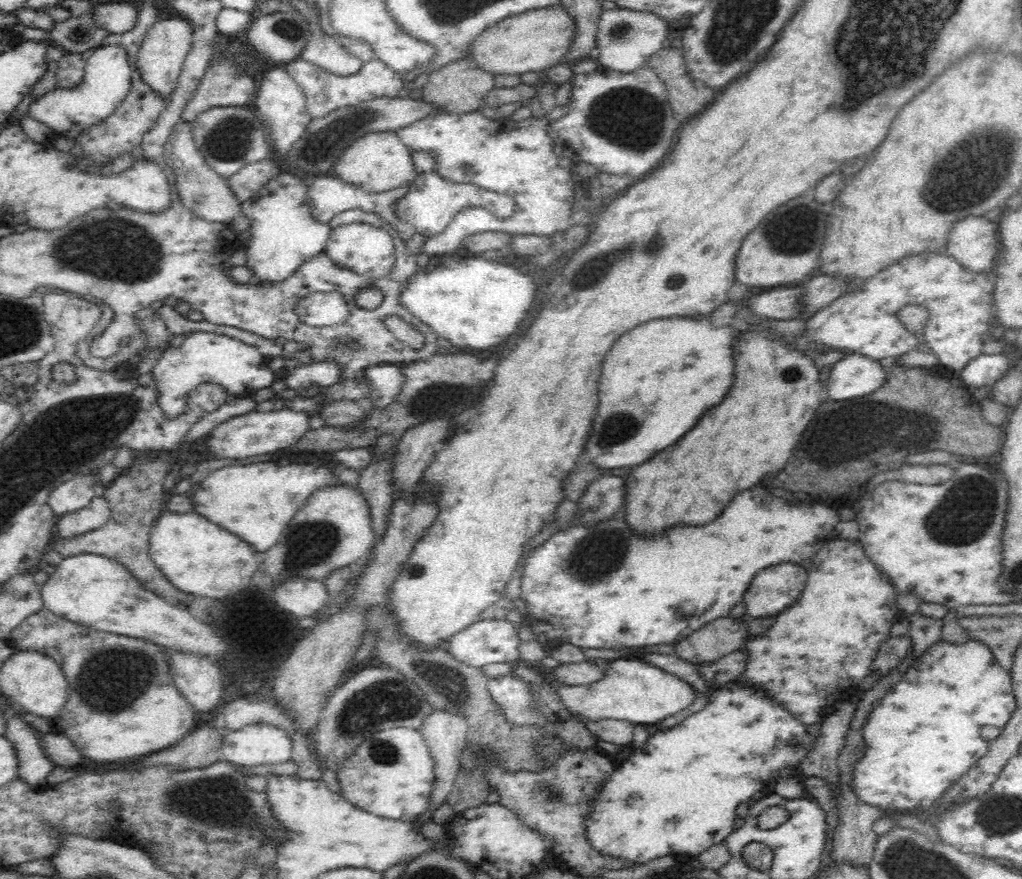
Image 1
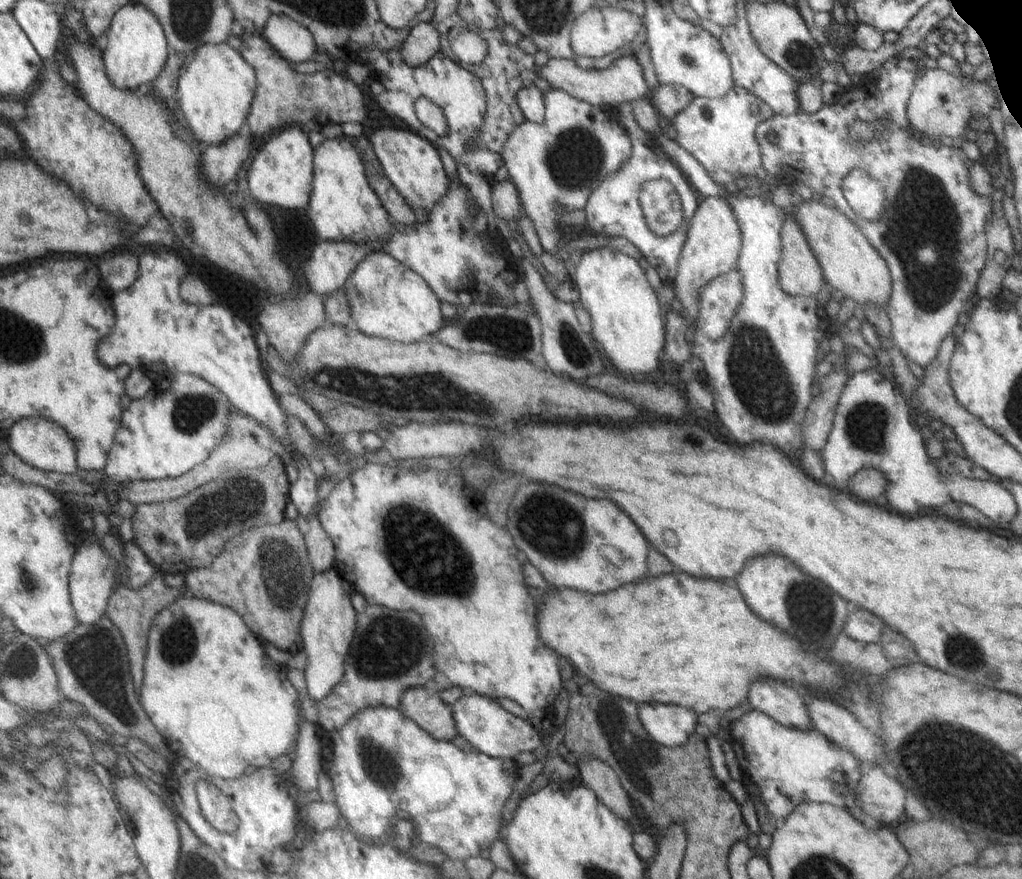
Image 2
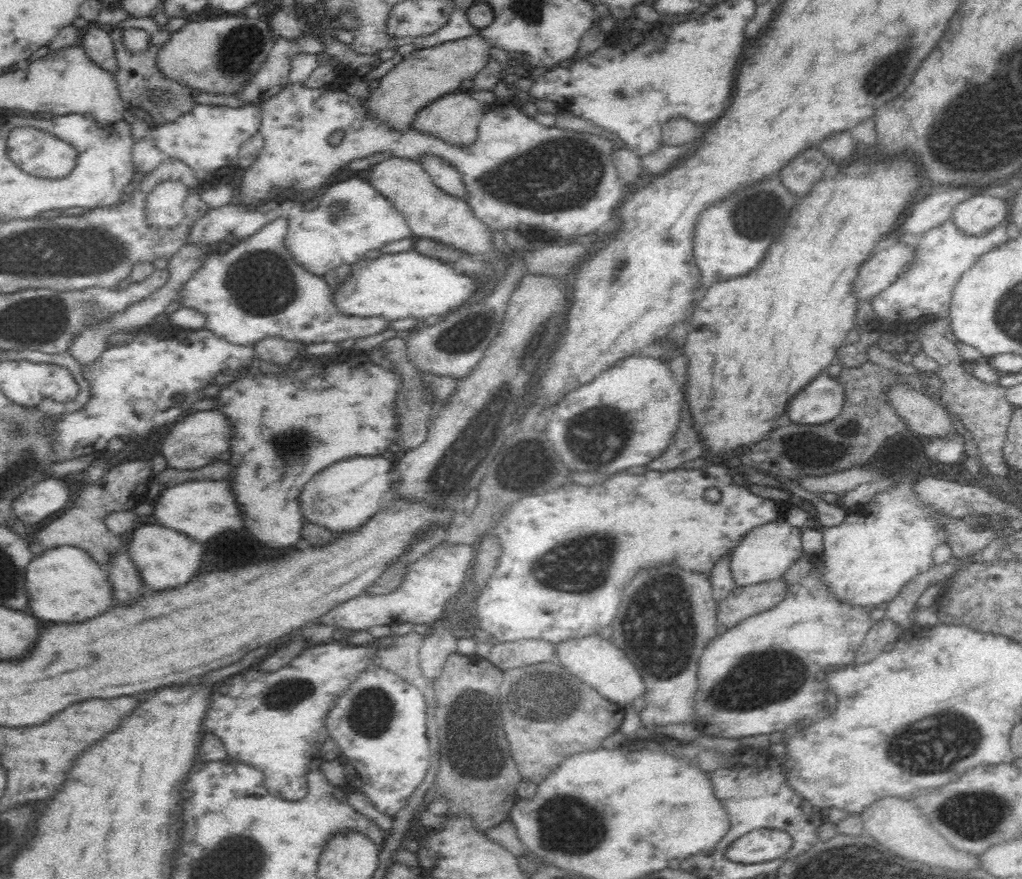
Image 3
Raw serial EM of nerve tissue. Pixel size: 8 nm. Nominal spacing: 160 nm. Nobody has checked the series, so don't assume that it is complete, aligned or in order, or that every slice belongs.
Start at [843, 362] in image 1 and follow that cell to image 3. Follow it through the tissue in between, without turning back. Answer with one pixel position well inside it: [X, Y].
[823, 400]

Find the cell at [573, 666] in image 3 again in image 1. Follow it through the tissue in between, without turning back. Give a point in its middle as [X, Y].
[632, 691]

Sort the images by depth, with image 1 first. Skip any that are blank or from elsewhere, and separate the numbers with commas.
1, 2, 3

